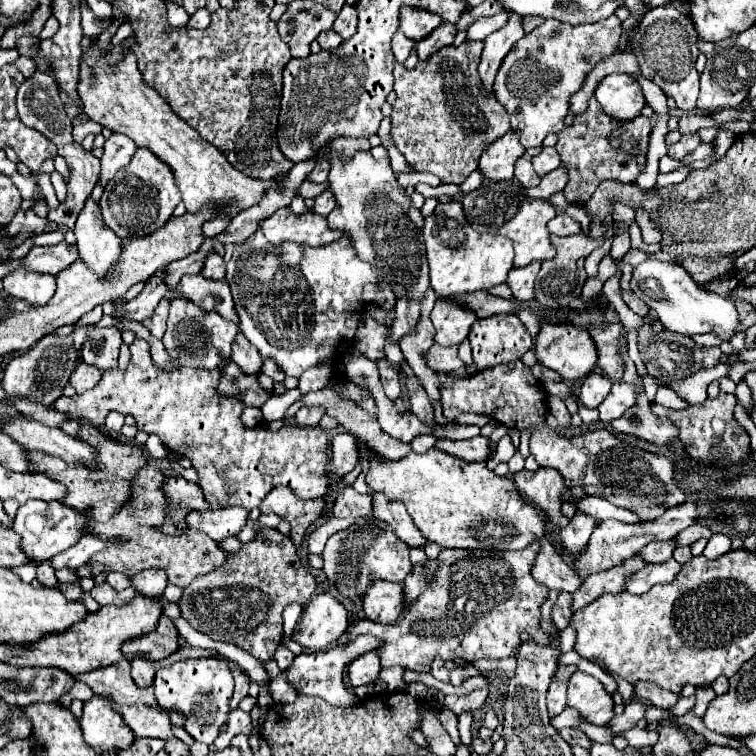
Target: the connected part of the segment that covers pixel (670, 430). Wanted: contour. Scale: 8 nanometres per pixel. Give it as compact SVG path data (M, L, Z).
M631 370L631 374L625 374L623 380L635 384L641 394L637 398L637 404L633 408L629 408L627 414L623 414L621 418L611 422L613 430L645 438L653 444L669 444L671 440L675 440L677 428L671 426L667 420L661 420L655 414L651 414L651 402L643 394L643 382L637 376L637 370Z

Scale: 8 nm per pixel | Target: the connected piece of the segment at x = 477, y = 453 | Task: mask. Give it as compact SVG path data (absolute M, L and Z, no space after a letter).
M477 436L477 438L471 438L471 440L437 440L435 448L451 454L451 456L457 456L457 458L463 458L467 462L487 462L489 456L493 454L493 444L487 436Z

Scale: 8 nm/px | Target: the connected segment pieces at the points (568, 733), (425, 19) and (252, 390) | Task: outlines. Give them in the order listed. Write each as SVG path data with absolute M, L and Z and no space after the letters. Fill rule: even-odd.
M563 728L563 730L559 730L559 736L561 736L567 744L571 744L571 746L589 748L589 744L591 744L591 740L587 738L587 734L581 732L579 728Z
M403 8L401 18L399 18L399 30L407 38L419 42L441 22L443 22L443 18L435 16L433 12L419 12L419 8Z
M229 362L223 368L223 376L217 384L217 392L223 396L235 396L245 406L261 406L269 398L269 392L265 392L259 386L257 376L245 376L235 362Z

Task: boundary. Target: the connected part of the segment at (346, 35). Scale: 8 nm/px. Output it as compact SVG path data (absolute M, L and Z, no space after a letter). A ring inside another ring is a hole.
M343 6L341 14L337 16L335 24L333 24L333 30L343 38L343 40L349 40L355 32L357 32L357 12L355 12L355 6Z

